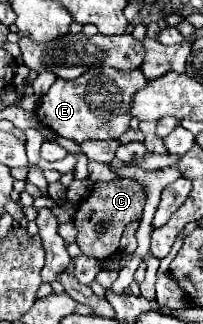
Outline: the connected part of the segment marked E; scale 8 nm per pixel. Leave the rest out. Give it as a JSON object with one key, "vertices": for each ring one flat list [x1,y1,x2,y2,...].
{"vertices":[[94,67,72,81,56,79,48,93,40,97,36,115,42,125,76,143,88,139,120,139,120,135,130,127,132,97,146,85,148,79,140,69,116,71,112,67]]}

